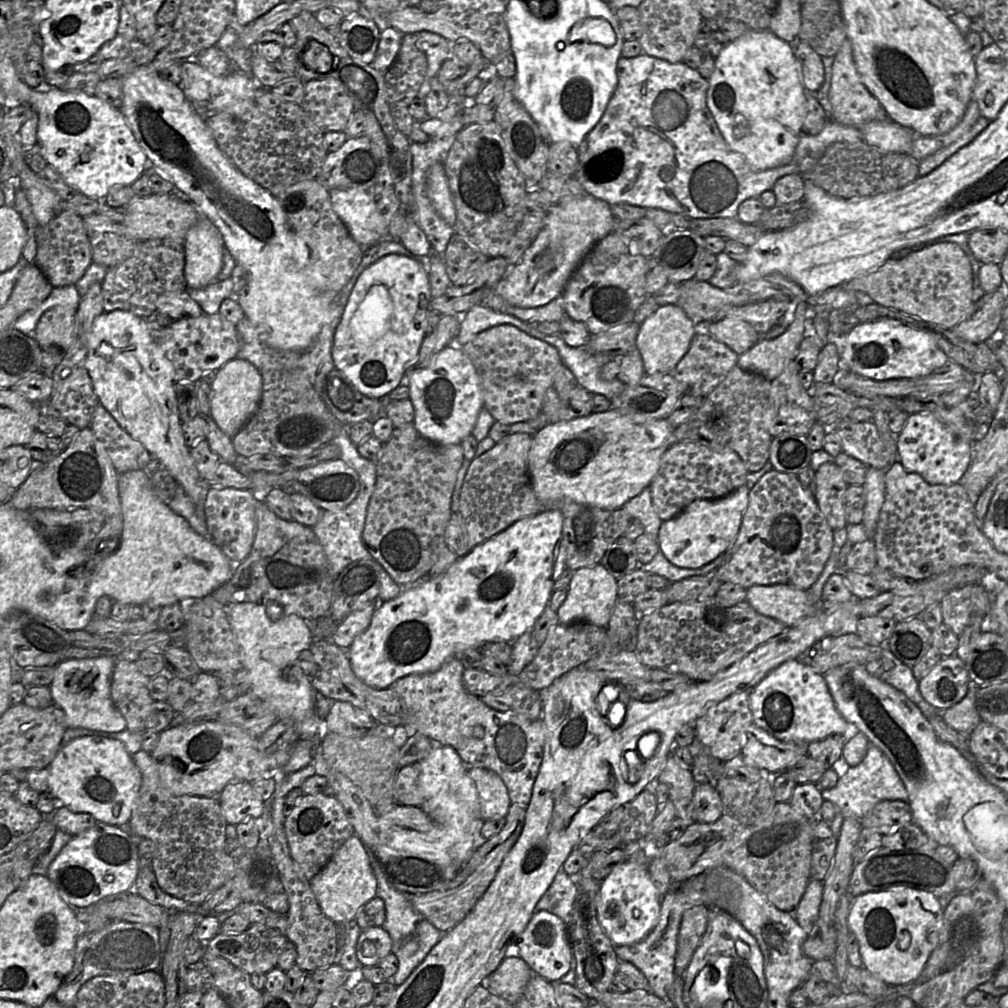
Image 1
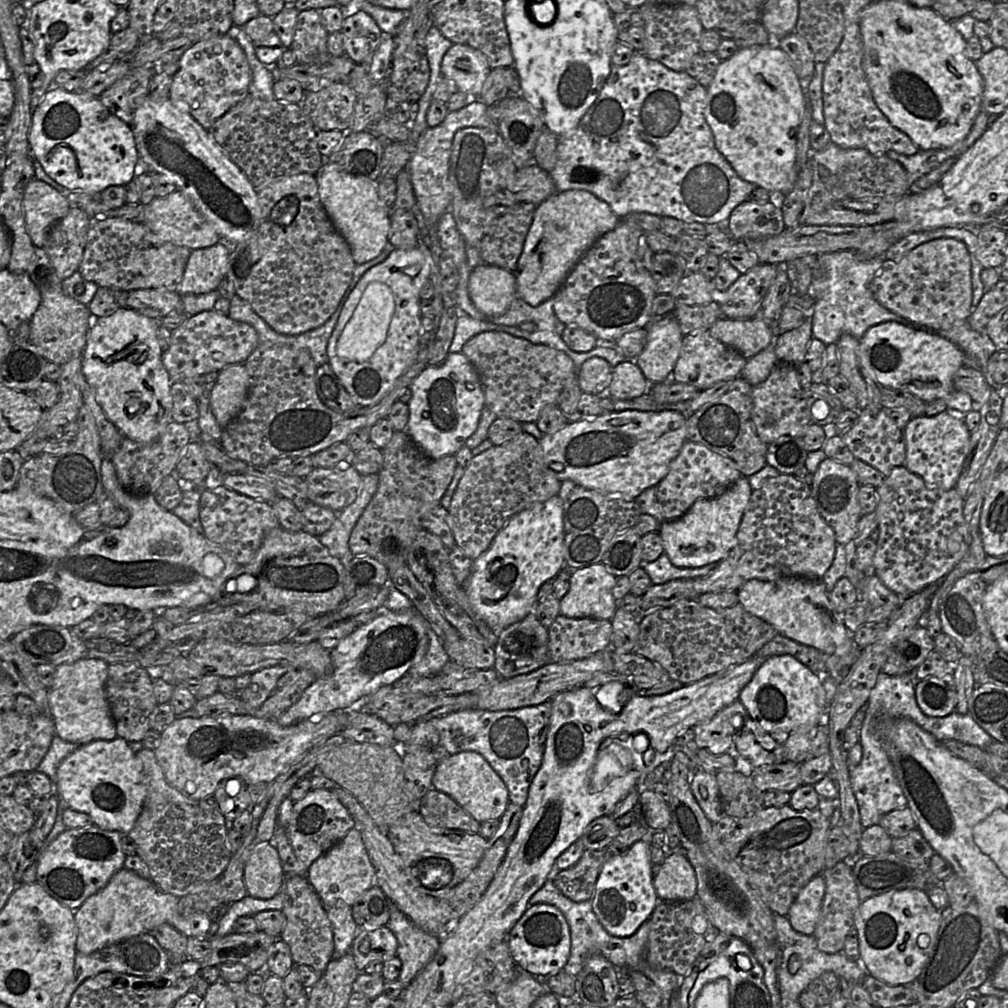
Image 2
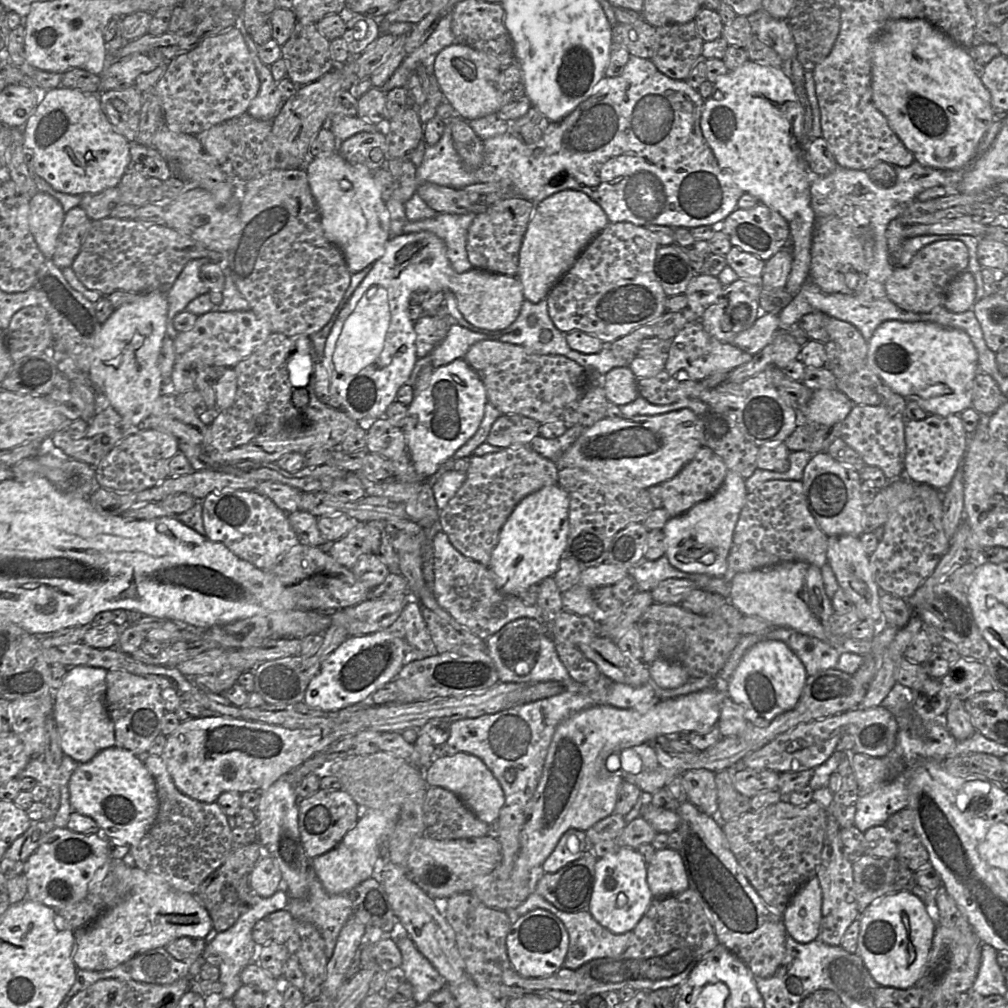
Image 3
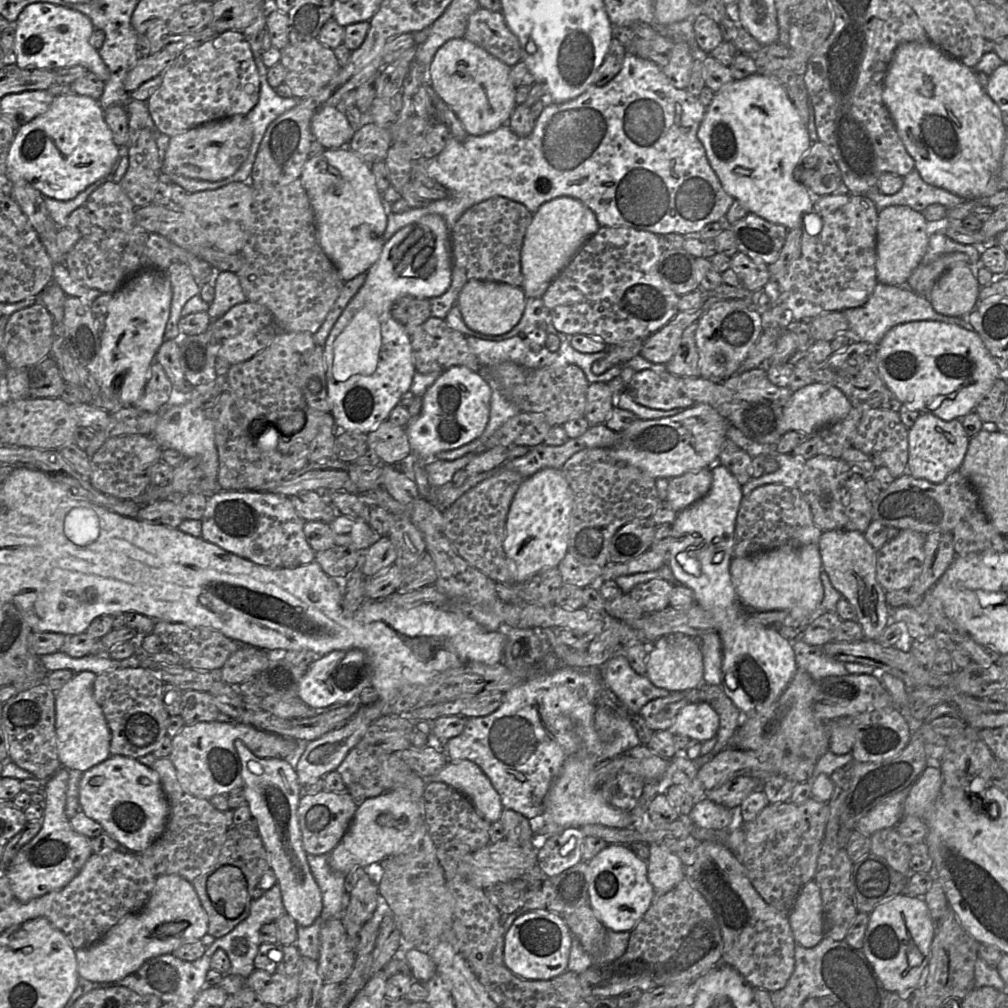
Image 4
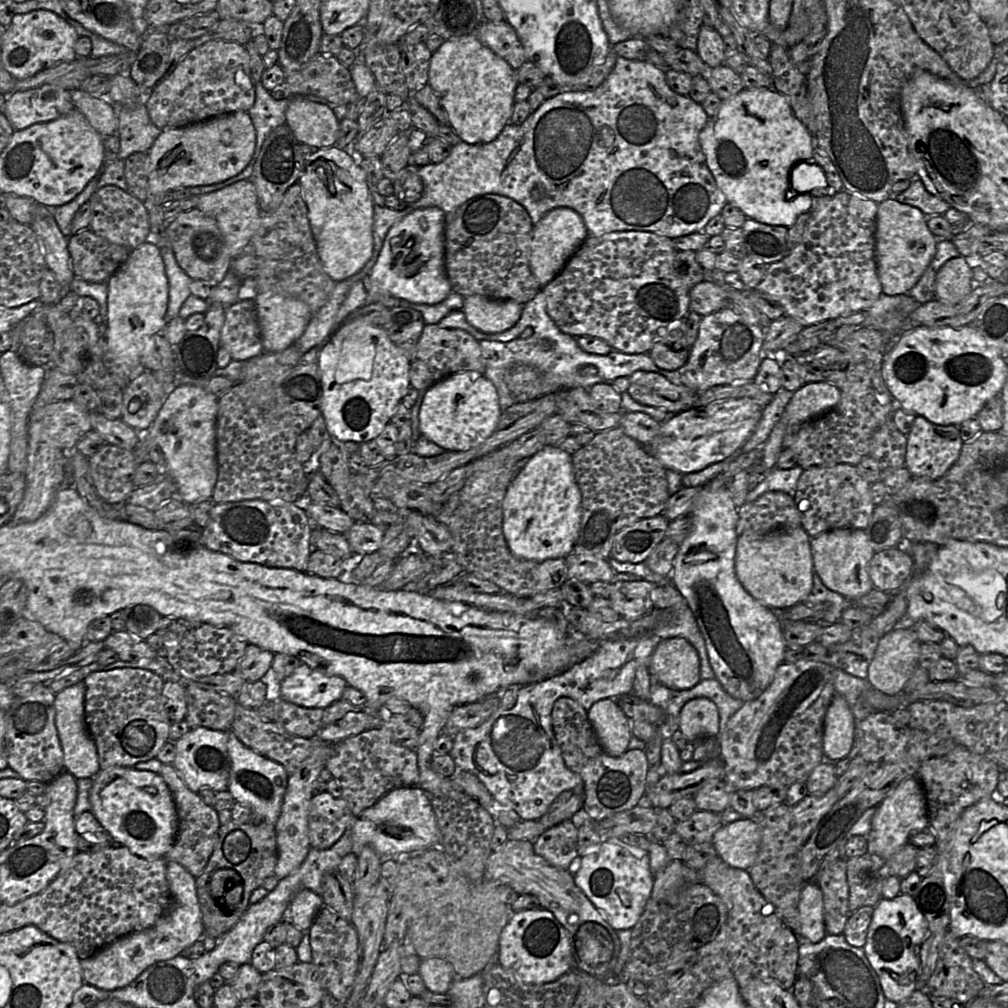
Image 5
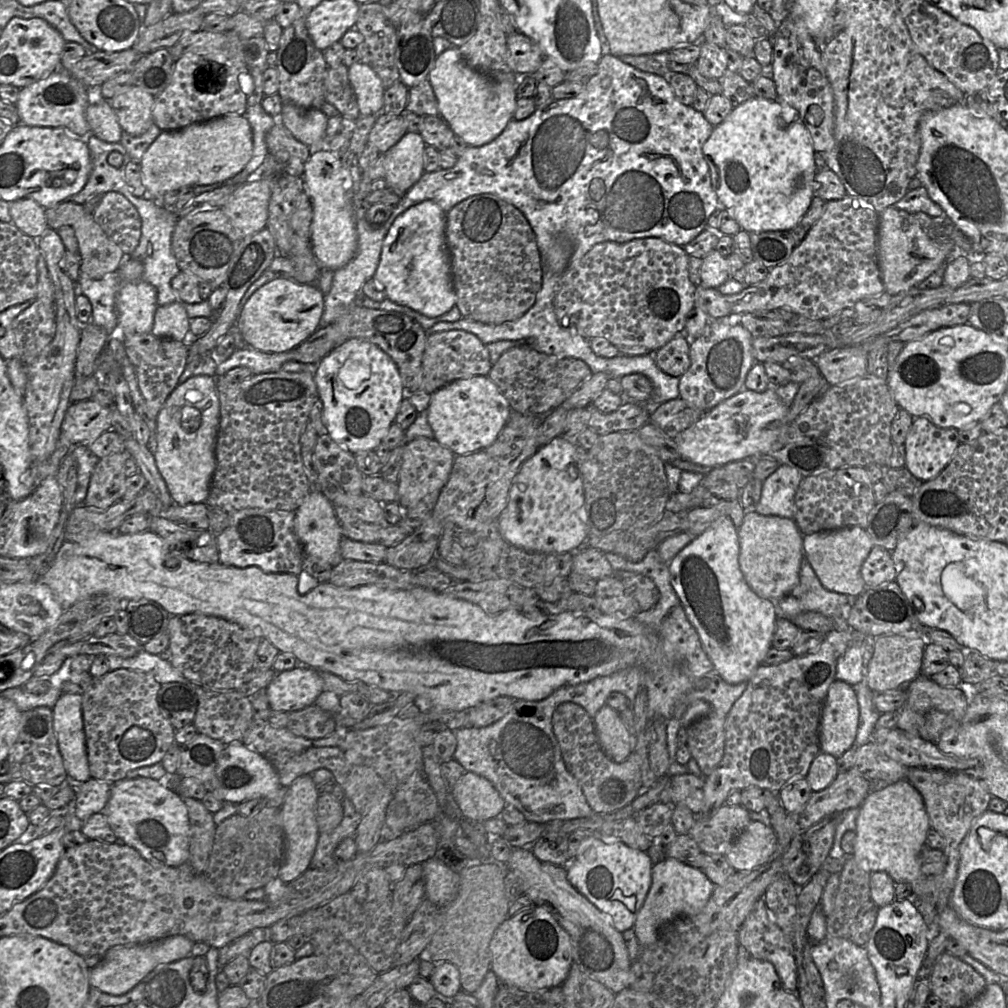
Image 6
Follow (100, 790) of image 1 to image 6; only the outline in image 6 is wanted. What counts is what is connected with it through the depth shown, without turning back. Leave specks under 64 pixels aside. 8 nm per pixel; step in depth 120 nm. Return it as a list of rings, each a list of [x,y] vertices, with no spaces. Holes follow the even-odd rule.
[[[166,773],[159,781],[151,778],[122,779],[113,783],[109,800],[101,811],[117,838],[134,848],[154,865],[179,867],[189,859],[190,822],[180,795],[167,786]]]

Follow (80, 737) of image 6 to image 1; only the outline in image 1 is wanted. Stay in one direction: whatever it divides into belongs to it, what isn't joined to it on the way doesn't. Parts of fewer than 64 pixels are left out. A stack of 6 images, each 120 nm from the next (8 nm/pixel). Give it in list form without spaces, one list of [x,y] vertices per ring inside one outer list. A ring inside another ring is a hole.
[[[99,656],[66,659],[55,666],[54,679],[49,687],[53,703],[64,712],[66,728],[86,728],[102,732],[121,732],[126,729],[126,720],[114,705],[110,693],[116,662],[115,657]]]

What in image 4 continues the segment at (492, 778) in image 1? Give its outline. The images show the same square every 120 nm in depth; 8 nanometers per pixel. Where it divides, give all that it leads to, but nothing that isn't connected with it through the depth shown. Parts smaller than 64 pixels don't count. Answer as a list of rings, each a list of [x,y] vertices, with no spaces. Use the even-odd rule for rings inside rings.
[[[449,759],[449,762],[438,773],[427,780],[443,782],[467,796],[476,810],[491,824],[500,819],[504,809],[500,795],[476,763],[470,760],[453,761]]]

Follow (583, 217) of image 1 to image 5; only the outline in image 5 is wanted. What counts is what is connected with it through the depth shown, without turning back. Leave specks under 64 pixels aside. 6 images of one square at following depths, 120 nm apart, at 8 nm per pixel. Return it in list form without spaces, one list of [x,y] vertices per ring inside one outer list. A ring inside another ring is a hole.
[[[570,208],[552,209],[533,226],[530,267],[542,287],[546,286],[561,272],[569,258],[588,237],[588,231],[582,217]]]

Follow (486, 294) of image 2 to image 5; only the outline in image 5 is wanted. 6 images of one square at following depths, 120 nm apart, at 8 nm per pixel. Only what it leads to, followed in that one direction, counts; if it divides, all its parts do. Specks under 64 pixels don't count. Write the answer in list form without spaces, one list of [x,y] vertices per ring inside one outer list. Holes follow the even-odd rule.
[[[481,295],[464,298],[462,311],[470,325],[487,334],[504,332],[521,317],[523,305],[514,300],[495,300]]]

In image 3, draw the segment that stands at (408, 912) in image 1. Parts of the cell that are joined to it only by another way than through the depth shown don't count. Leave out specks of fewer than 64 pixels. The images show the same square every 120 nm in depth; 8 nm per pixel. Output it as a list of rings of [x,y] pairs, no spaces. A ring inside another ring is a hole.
[[[409,936],[397,938],[396,943],[402,955],[401,968],[406,981],[413,987],[413,999],[418,1004],[446,986],[443,976],[423,956]]]

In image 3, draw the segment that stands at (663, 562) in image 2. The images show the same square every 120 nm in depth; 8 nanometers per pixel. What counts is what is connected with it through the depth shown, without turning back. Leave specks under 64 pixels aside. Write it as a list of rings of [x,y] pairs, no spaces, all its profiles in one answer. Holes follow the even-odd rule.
[[[666,555],[656,560],[643,559],[629,570],[629,575],[636,580],[639,591],[650,591],[668,578],[689,578],[689,573],[673,567]]]

